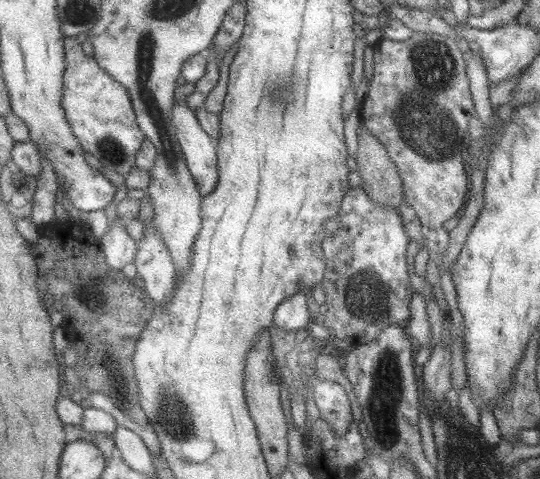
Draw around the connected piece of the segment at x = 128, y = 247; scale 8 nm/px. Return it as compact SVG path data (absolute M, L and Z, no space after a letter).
M118 217L101 239L107 263L114 270L122 270L137 258L139 242L126 232L125 224L126 220Z

